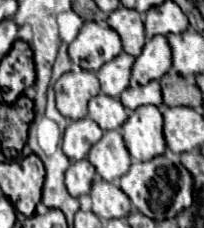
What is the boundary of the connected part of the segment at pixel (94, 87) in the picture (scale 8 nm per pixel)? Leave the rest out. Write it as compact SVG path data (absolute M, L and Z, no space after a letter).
M76 69L64 73L56 81L54 91L56 91L58 111L64 117L76 121L88 115L88 101L90 97L96 97L100 93L100 83L94 73Z

